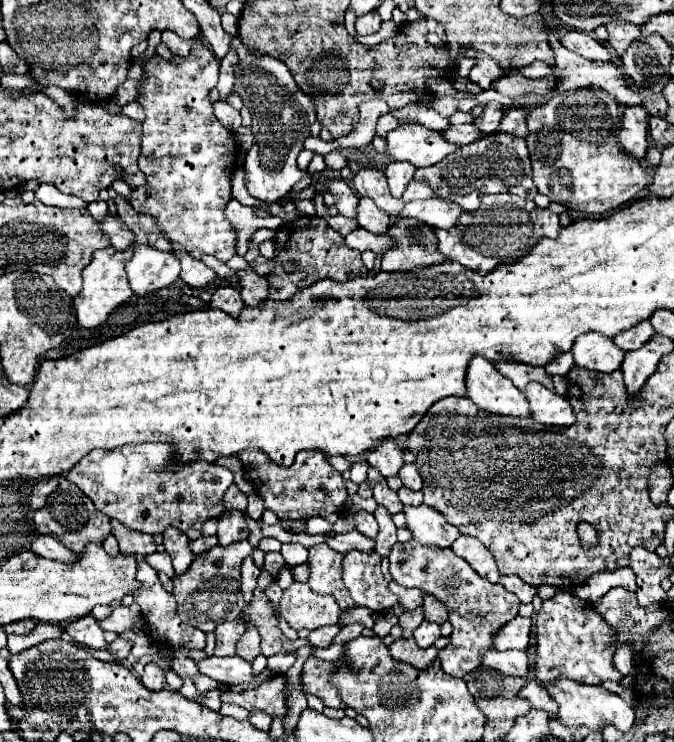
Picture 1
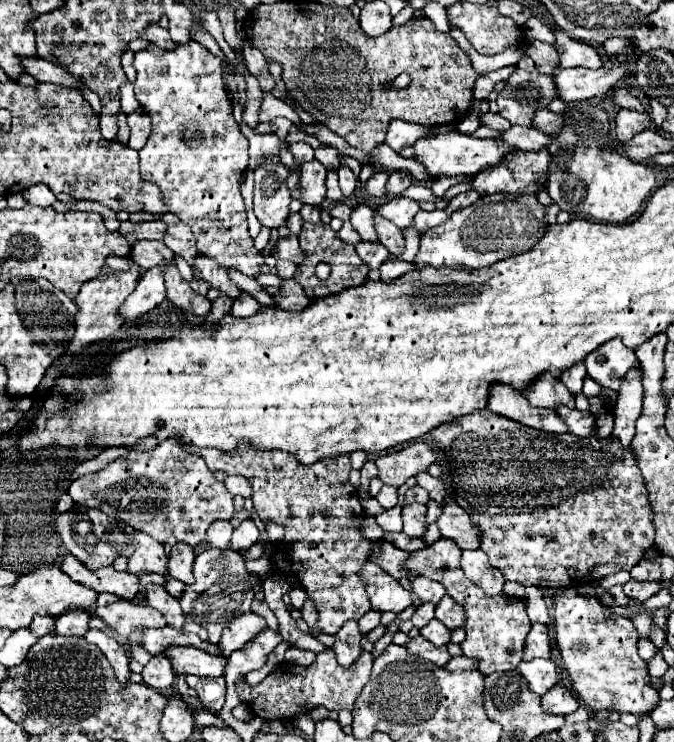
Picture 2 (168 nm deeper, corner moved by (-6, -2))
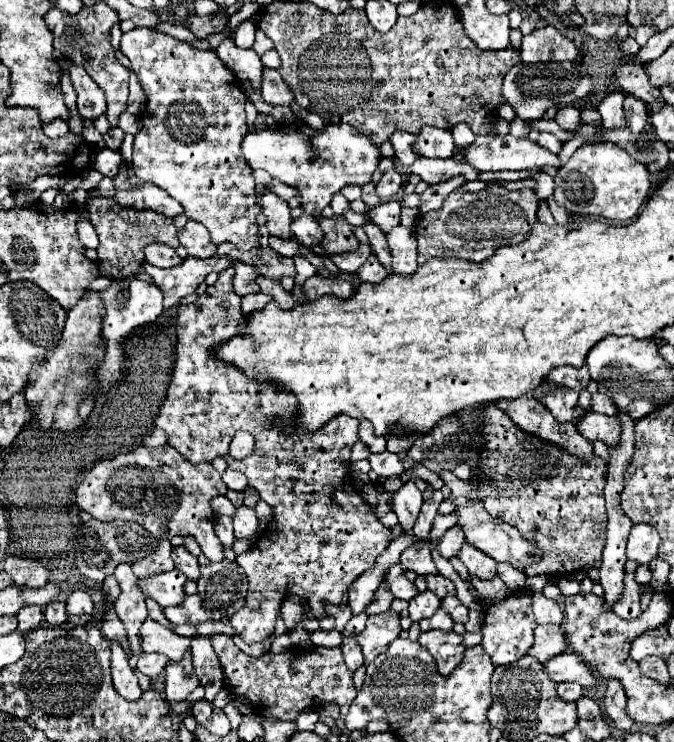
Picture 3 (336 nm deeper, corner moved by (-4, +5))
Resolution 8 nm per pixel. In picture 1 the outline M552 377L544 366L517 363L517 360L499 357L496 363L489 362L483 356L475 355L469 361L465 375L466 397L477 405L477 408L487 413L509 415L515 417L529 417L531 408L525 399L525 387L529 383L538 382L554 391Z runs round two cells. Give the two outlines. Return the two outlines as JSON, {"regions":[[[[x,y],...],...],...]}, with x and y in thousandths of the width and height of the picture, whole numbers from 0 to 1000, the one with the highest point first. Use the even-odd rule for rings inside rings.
{"regions":[[[[705,478],[690,505],[691,535],[723,557],[785,562],[788,550],[777,527],[743,505],[733,488]]],[[[743,481],[736,484],[733,492],[743,505],[755,509],[763,520],[773,527],[779,527],[779,522],[783,522],[785,516],[791,515],[798,515],[804,520],[809,520],[809,523],[822,527],[819,508],[812,503],[807,493],[767,489],[767,485]]]]}

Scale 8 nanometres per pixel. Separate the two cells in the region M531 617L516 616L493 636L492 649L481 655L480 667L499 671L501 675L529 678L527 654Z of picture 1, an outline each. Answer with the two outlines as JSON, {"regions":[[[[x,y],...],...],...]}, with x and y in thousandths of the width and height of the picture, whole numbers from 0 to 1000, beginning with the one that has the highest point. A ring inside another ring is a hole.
{"regions":[[[[766,830],[749,840],[748,845],[731,857],[730,875],[740,877],[772,876],[783,872],[789,845],[788,832]]],[[[726,875],[714,883],[712,899],[740,904],[748,911],[785,914],[783,904],[786,899],[779,877]]]]}

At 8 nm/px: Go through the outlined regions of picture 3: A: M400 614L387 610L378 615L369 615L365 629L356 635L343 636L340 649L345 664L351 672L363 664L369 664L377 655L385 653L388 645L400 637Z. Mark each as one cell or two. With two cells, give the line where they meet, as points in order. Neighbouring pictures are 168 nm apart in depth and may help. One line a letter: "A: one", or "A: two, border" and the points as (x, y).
A: two, border (357, 635), (356, 640), (360, 644), (364, 663)

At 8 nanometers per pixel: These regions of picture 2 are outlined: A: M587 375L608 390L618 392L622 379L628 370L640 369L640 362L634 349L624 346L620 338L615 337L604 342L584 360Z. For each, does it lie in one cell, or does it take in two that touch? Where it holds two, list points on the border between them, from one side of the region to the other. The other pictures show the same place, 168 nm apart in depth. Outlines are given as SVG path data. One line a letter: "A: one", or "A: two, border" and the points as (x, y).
A: one

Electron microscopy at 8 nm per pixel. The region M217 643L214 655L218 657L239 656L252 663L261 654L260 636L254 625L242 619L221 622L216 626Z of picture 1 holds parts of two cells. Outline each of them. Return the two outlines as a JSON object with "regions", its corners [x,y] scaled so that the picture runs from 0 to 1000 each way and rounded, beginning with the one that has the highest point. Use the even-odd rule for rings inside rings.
{"regions":[[[[359,834],[328,838],[320,844],[318,852],[322,858],[318,883],[323,885],[350,884],[352,865],[365,849],[365,842]]],[[[368,840],[361,857],[352,865],[350,883],[374,894],[387,881],[386,865],[378,844]]]]}

